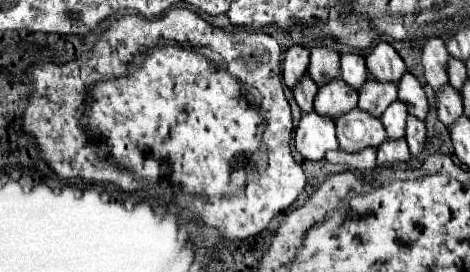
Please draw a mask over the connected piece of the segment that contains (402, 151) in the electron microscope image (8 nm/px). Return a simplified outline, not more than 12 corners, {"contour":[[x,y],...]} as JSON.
{"contour":[[387,138],[377,146],[377,164],[409,160],[405,138]]}

